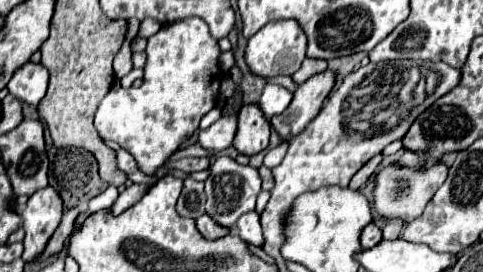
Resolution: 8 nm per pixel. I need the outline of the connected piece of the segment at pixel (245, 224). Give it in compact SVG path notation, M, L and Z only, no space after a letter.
M256 212L244 214L242 218L238 218L236 222L236 232L238 236L252 244L252 246L262 246L264 244L264 236L262 236L262 226L260 226L260 216Z

